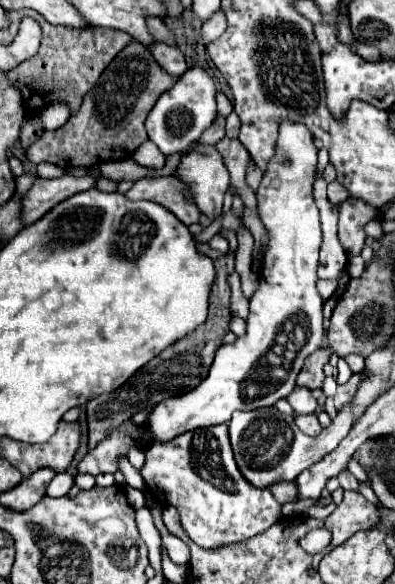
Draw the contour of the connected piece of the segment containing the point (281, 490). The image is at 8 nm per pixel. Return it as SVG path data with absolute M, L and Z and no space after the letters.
M275 483L269 491L281 505L297 501L297 483Z

